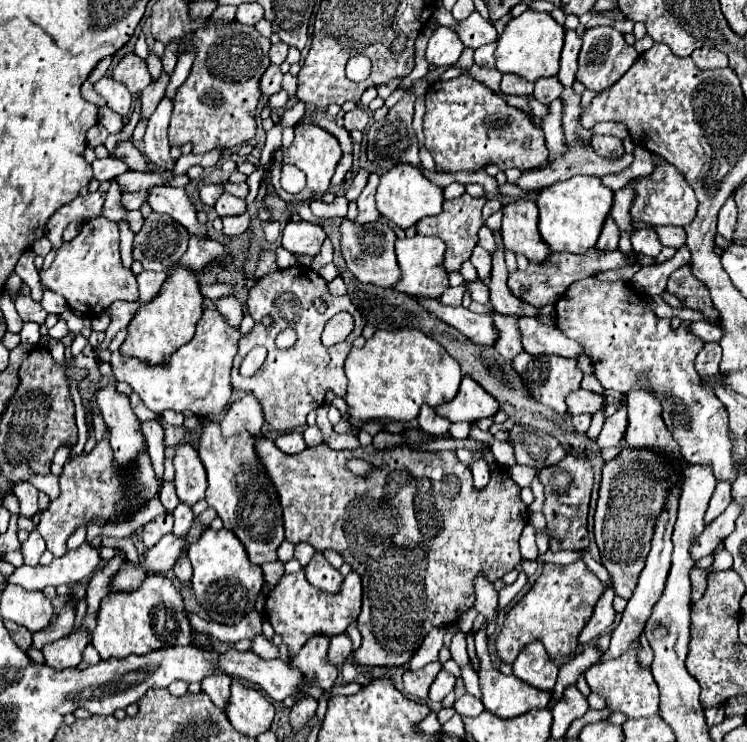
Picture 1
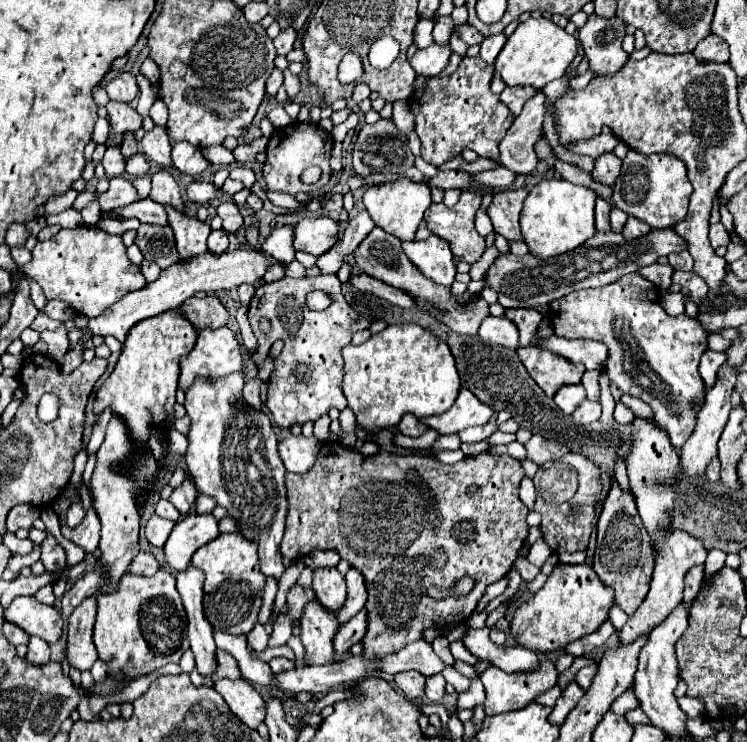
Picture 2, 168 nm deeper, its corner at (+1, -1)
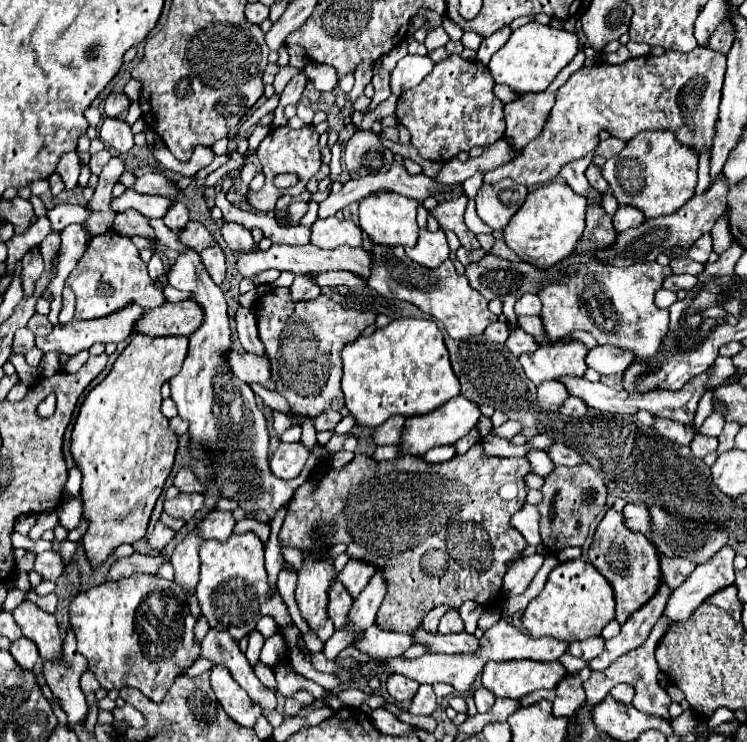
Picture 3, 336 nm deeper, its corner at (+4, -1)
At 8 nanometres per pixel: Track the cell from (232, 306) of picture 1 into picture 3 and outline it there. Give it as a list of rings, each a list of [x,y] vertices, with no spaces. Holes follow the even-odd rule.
[[[179,301],[179,303],[165,303],[157,309],[145,309],[143,315],[133,325],[135,333],[153,335],[153,337],[167,337],[167,335],[189,335],[199,329],[203,321],[201,307],[195,301]]]

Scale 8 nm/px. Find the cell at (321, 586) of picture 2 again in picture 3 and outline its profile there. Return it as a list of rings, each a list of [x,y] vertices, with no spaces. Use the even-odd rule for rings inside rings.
[[[337,579],[329,591],[329,609],[327,609],[329,619],[333,621],[335,629],[345,629],[351,605],[353,605],[353,597],[347,593],[347,589]]]

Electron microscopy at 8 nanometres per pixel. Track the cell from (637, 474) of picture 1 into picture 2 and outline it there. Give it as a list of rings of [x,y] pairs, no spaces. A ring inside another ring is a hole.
[[[612,481],[610,493],[602,505],[596,529],[598,529],[598,547],[594,555],[594,571],[604,585],[614,589],[616,603],[628,615],[632,615],[640,607],[640,603],[644,601],[650,589],[654,559],[650,553],[650,537],[646,529],[642,527],[632,491],[624,491],[618,485],[618,481]]]

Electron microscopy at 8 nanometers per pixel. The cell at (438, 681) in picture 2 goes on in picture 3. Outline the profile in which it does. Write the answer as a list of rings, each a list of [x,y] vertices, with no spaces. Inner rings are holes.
[[[421,685],[417,695],[411,699],[411,705],[409,705],[409,713],[413,715],[431,715],[437,707],[437,697],[433,693],[433,687],[431,685]]]

